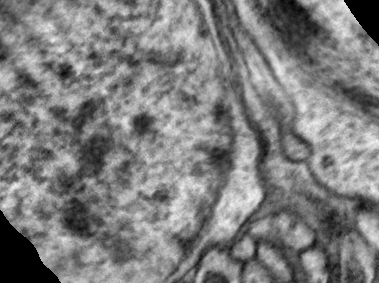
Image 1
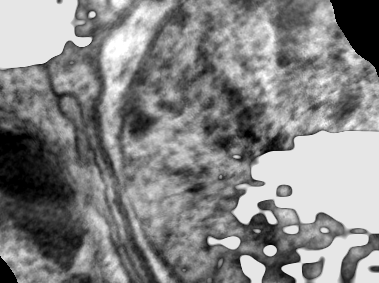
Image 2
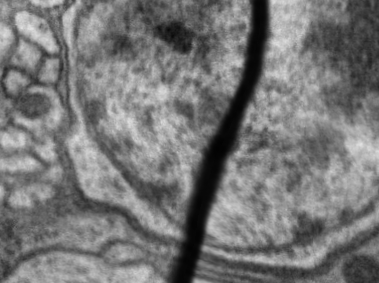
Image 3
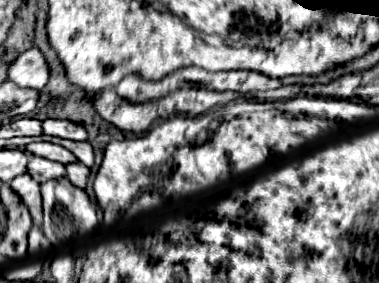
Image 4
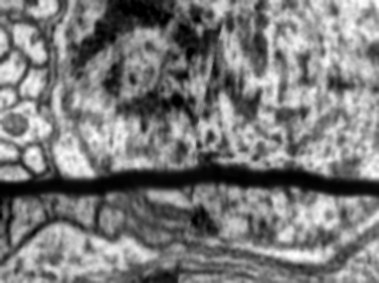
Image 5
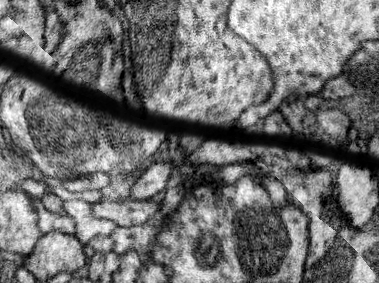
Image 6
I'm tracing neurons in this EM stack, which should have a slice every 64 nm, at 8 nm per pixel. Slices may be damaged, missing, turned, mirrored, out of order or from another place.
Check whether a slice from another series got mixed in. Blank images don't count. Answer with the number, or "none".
6

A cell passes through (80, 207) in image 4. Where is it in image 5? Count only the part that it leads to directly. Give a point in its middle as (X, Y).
(20, 126)

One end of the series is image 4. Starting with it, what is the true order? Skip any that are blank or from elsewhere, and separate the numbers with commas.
4, 1, 3, 2, 5

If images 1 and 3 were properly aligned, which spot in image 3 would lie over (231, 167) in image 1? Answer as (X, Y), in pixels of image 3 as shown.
(142, 195)

